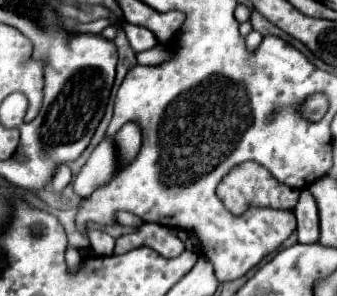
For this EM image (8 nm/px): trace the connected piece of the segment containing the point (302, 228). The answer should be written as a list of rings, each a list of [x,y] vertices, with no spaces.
[[[310,190],[300,192],[298,206],[294,208],[297,227],[298,242],[303,244],[314,244],[320,238],[320,218],[318,218],[318,204]]]

